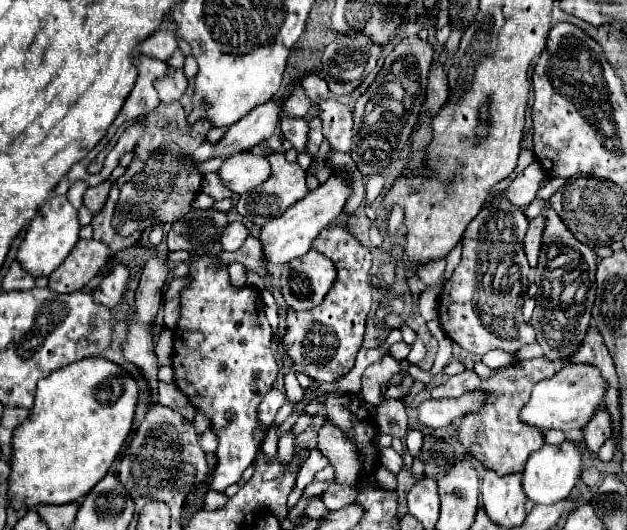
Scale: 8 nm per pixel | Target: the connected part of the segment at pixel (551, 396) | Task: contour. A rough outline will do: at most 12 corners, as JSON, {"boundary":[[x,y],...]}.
{"boundary":[[564,364],[534,386],[520,422],[584,428],[604,400],[588,364]]}

